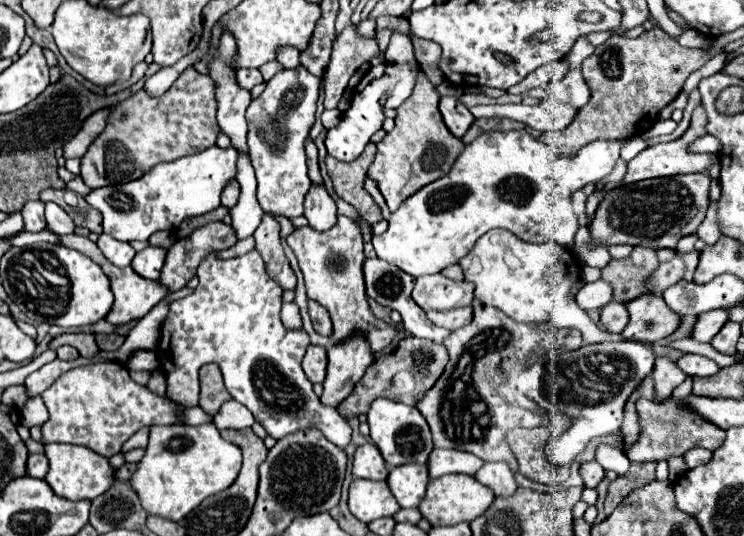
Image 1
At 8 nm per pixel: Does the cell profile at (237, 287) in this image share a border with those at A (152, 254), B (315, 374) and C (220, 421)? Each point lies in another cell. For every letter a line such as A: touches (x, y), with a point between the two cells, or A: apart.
A: apart
B: touches (302, 366)
C: touches (246, 407)

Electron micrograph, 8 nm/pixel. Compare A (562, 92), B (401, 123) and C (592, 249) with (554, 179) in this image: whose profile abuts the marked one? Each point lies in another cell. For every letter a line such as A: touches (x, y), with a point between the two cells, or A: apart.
A: apart
B: touches (432, 181)
C: touches (574, 238)

